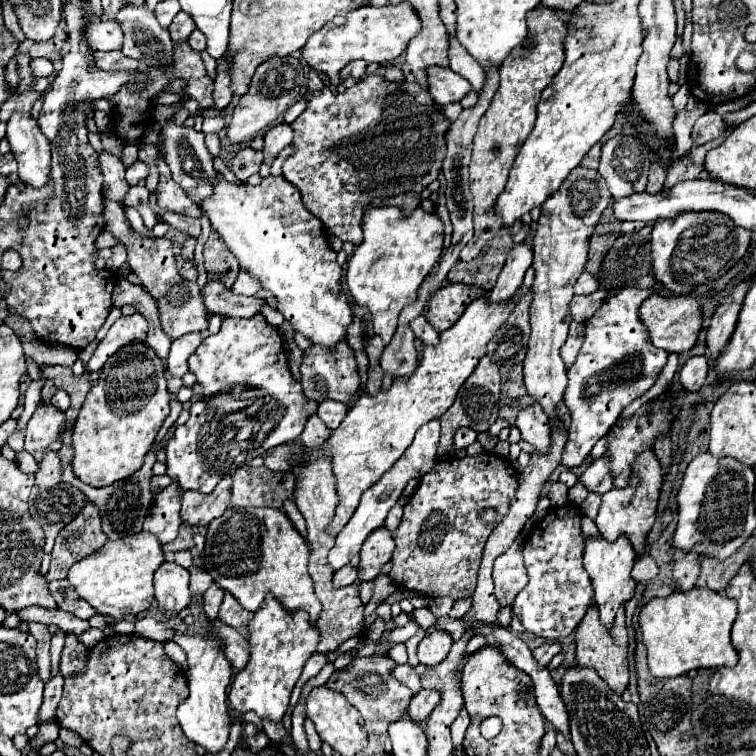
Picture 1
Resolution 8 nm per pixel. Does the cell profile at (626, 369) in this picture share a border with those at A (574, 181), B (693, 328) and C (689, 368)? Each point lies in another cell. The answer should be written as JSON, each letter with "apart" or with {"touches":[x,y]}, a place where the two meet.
{"A":{"touches":[566,384]},"B":{"touches":[645,327]},"C":"apart"}

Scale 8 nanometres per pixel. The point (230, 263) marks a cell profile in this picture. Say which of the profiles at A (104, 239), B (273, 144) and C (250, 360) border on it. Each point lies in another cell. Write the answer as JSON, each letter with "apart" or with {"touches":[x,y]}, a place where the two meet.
{"A":"apart","B":"apart","C":"apart"}

